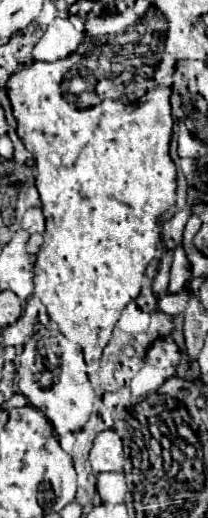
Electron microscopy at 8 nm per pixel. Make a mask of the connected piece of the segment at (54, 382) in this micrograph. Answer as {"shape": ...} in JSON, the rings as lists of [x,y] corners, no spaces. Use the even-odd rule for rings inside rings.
{"shape":[[[48,327],[36,329],[24,345],[18,361],[18,393],[34,409],[44,413],[56,437],[80,431],[96,405],[96,395],[86,379],[86,365],[80,347],[66,341],[56,329]]]}

